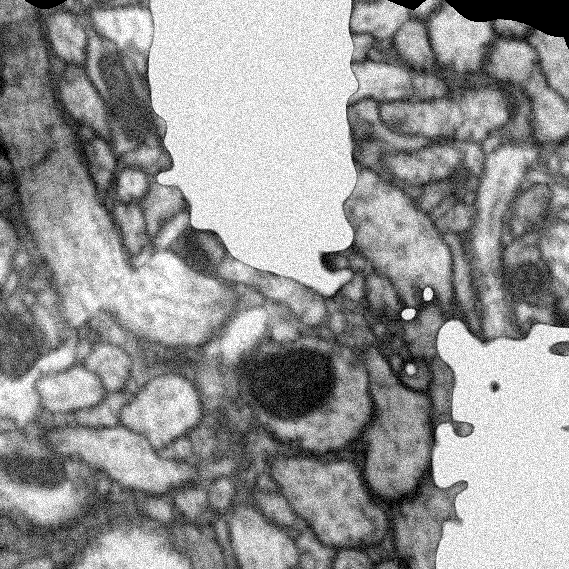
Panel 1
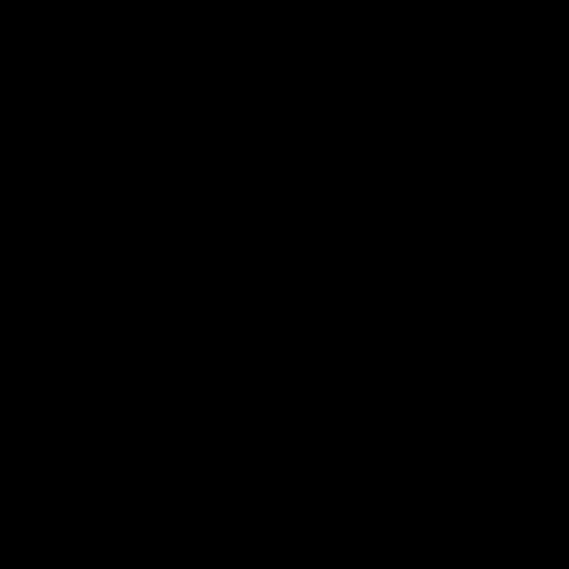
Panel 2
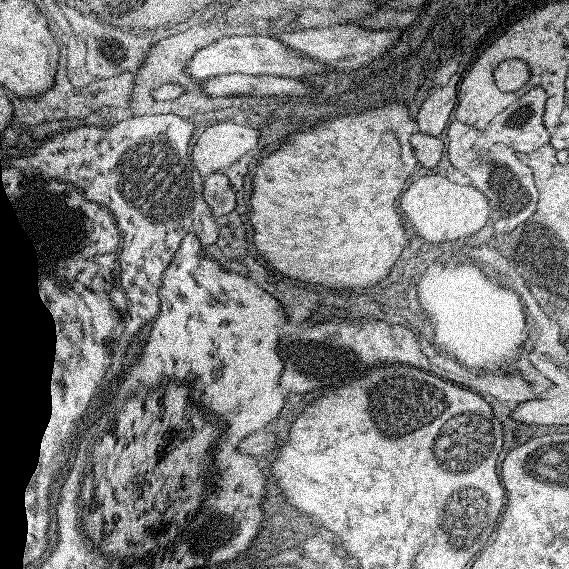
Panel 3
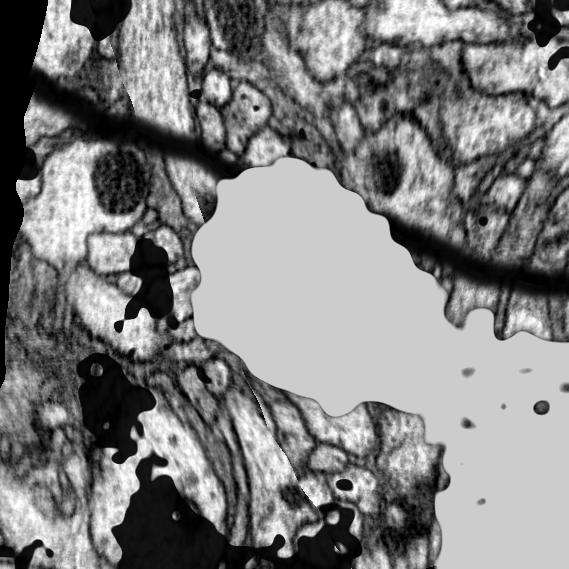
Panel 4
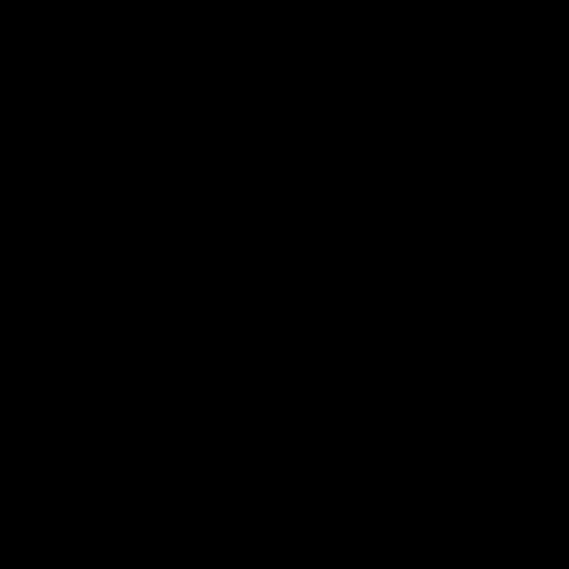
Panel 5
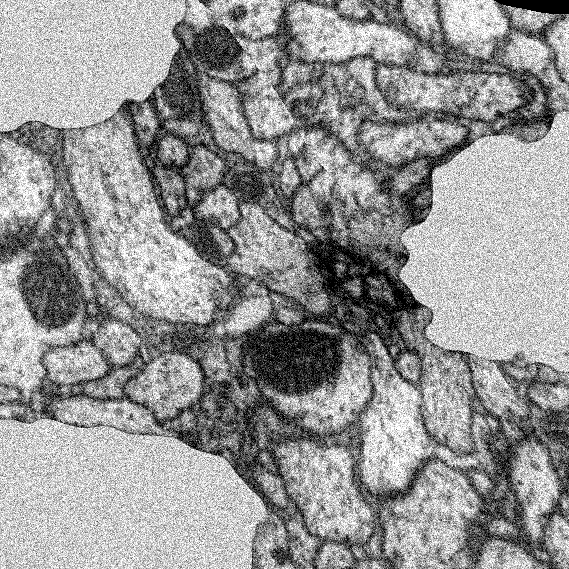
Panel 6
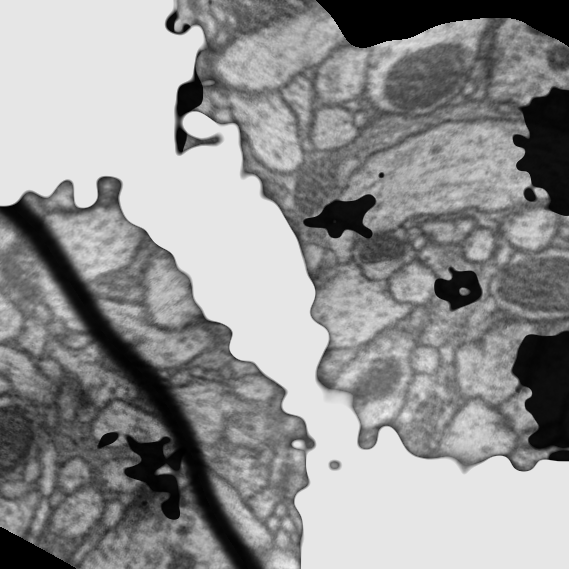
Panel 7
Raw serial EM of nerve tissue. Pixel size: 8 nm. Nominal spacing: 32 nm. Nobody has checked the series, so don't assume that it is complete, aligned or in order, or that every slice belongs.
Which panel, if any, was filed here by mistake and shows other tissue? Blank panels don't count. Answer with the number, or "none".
3

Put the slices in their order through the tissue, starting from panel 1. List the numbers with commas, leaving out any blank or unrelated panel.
1, 6, 4, 7

